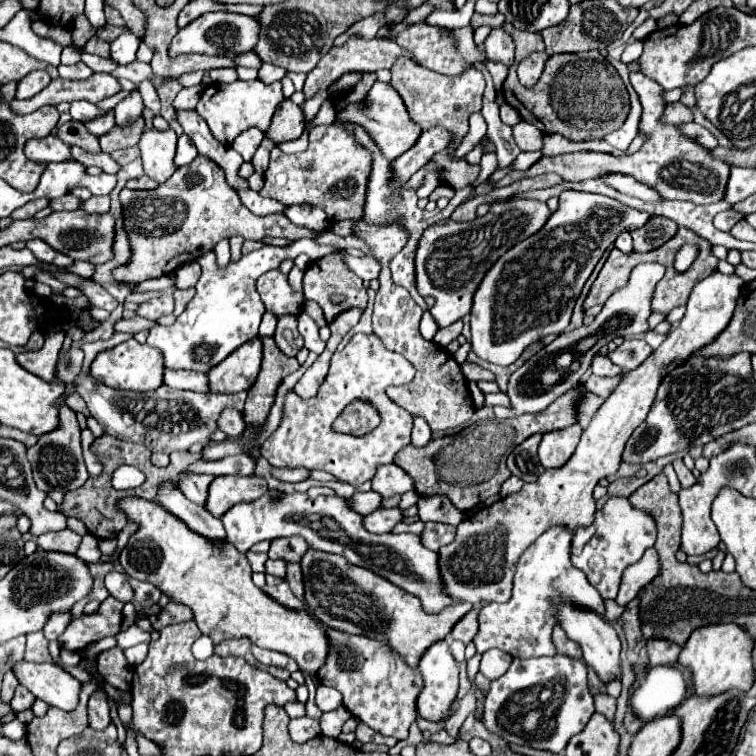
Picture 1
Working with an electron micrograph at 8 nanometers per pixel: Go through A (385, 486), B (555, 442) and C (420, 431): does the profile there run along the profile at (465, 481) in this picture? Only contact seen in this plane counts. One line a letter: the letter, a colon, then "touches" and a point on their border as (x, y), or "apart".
A: touches (405, 472)
B: touches (559, 429)
C: touches (424, 445)

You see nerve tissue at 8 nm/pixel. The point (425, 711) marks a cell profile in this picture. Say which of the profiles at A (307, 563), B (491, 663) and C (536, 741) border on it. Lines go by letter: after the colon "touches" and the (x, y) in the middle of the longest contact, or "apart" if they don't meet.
A: touches (428, 648)
B: apart
C: apart

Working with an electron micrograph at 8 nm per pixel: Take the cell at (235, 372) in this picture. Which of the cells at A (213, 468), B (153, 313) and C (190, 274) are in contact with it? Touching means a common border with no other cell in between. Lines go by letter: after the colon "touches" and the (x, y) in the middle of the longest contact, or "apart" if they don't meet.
A: apart
B: apart
C: apart

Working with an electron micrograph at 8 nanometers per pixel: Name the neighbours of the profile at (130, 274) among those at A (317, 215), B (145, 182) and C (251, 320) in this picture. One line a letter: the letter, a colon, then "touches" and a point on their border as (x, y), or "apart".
A: touches (300, 225)
B: touches (142, 189)
C: touches (303, 237)

